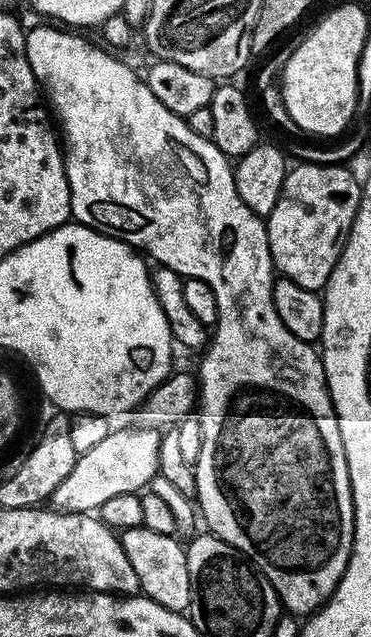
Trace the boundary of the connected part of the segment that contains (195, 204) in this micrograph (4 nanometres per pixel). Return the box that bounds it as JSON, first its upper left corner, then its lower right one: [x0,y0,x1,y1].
[26,24,354,616]

